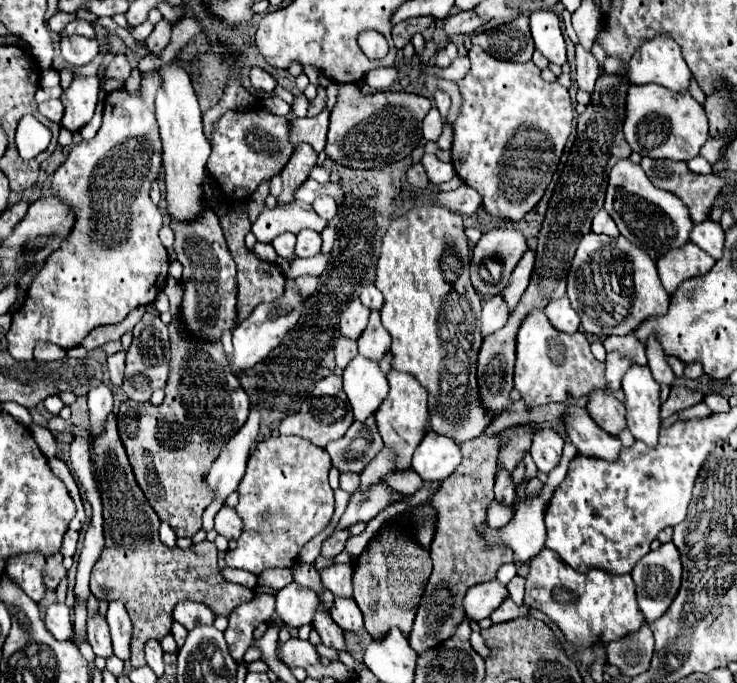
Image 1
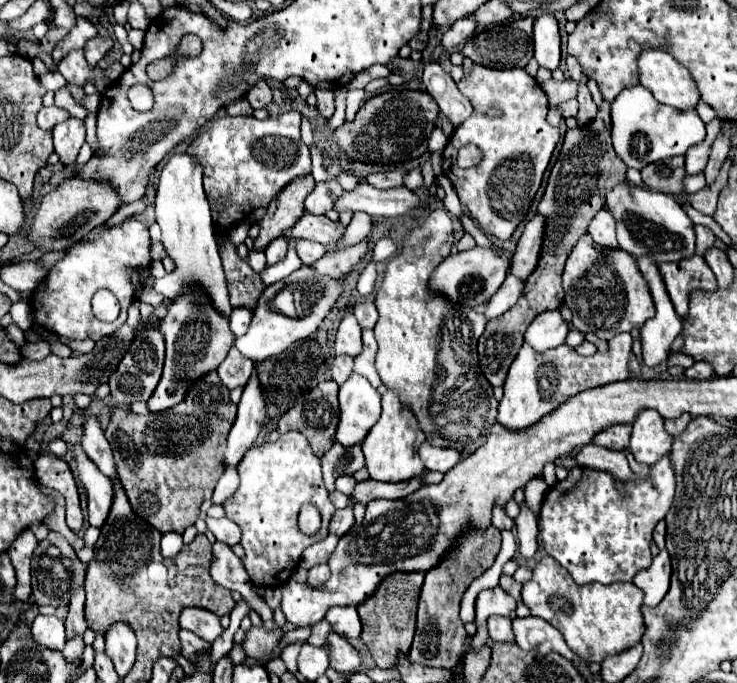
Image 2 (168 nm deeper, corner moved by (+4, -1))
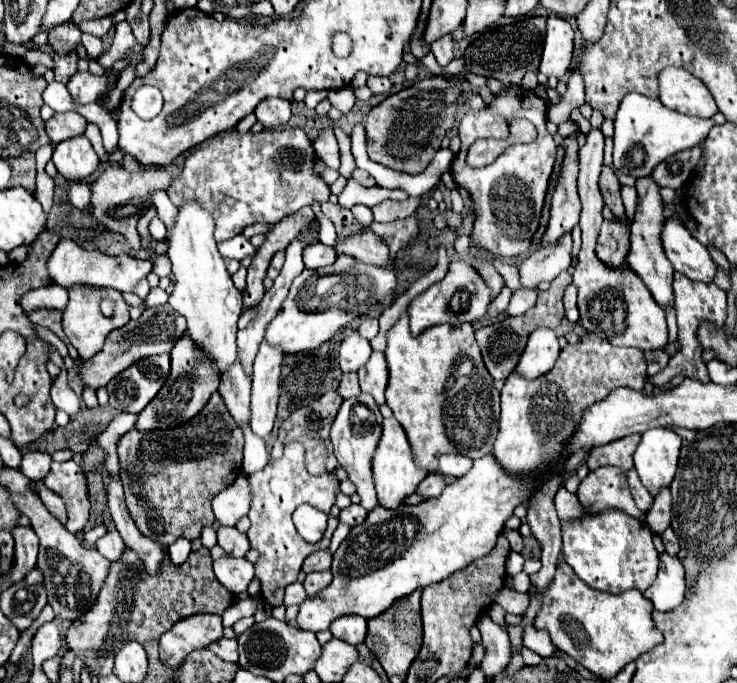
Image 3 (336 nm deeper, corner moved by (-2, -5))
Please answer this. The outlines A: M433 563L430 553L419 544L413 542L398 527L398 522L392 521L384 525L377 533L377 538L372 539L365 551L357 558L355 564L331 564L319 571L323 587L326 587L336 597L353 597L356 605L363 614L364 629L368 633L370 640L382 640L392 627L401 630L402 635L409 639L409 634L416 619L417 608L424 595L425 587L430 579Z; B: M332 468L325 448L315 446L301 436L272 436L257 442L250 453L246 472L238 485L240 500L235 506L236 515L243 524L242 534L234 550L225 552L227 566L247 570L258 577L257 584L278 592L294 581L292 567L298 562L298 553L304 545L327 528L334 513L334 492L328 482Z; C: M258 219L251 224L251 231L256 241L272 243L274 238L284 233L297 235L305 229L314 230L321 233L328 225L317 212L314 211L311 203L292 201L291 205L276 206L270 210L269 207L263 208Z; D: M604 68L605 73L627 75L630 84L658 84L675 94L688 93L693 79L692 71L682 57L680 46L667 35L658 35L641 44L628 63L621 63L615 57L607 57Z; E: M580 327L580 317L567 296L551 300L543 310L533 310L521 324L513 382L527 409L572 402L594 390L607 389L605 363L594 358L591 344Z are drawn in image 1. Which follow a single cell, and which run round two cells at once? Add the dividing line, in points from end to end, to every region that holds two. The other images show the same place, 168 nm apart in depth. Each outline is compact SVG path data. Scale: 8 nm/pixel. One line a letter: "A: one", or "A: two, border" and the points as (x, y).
A: two, border (354, 564), (352, 569), (353, 596)
B: two, border (290, 568), (270, 567), (257, 576)
C: one
D: one
E: two, border (543, 310), (547, 320), (560, 332), (571, 334), (580, 330)

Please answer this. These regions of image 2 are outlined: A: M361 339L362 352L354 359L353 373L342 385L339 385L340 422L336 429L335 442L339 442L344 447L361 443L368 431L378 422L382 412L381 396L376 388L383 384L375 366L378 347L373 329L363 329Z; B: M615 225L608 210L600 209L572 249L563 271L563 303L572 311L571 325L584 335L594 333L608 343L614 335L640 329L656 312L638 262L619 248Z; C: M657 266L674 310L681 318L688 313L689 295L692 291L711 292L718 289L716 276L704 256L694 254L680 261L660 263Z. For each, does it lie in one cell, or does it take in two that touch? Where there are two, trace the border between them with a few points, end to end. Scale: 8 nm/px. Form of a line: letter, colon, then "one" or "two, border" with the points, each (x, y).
A: two, border (353, 372), (361, 374), (375, 388)
B: two, border (586, 232), (601, 246), (618, 248)
C: one

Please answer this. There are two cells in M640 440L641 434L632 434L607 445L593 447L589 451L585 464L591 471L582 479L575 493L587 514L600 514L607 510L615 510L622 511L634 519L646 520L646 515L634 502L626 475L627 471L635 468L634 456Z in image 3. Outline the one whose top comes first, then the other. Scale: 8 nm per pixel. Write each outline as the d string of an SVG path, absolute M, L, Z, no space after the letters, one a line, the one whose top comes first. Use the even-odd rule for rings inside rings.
M632 434L607 445L593 447L585 459L585 464L590 470L613 466L625 472L631 471L635 468L634 456L640 440L641 434Z
M603 466L591 470L580 482L575 495L587 514L615 510L634 519L646 520L631 495L626 472L617 467Z

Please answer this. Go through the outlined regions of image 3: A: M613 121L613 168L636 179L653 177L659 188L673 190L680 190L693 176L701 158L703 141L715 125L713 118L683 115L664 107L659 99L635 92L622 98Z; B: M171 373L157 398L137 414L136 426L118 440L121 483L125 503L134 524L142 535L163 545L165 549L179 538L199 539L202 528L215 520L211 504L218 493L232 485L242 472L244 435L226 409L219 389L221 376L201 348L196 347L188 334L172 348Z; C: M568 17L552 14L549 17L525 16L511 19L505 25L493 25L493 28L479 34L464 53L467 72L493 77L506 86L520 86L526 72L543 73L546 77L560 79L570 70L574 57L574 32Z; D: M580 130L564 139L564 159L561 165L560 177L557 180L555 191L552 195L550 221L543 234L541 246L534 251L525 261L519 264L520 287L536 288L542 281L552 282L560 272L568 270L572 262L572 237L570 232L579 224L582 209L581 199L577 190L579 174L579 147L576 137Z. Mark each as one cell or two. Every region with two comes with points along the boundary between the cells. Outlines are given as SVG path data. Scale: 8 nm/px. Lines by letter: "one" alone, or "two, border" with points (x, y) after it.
A: two, border (701, 145), (697, 144), (664, 158), (652, 170), (651, 176)
B: two, border (216, 392), (195, 415), (177, 426), (146, 431), (134, 428)
C: two, border (547, 17), (546, 32), (538, 66), (539, 70)
D: two, border (569, 233), (566, 232), (555, 242), (541, 246)

